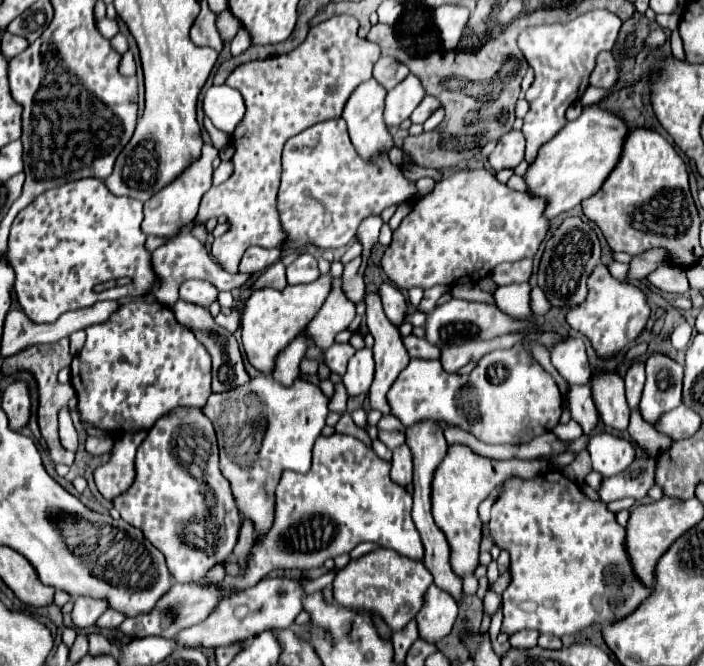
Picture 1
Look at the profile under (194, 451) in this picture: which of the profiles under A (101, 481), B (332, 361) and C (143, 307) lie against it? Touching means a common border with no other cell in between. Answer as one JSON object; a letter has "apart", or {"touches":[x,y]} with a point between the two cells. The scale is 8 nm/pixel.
{"A":{"touches":[134,468]},"B":"apart","C":{"touches":[172,411]}}

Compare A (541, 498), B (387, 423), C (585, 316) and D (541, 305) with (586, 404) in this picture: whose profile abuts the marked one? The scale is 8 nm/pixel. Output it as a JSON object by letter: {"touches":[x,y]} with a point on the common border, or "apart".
{"A":"apart","B":"apart","C":"apart","D":"apart"}

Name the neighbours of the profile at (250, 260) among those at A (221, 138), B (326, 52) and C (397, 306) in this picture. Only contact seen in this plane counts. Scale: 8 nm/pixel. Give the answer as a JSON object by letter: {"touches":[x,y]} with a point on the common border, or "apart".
{"A":"apart","B":{"touches":[259,246]},"C":"apart"}

